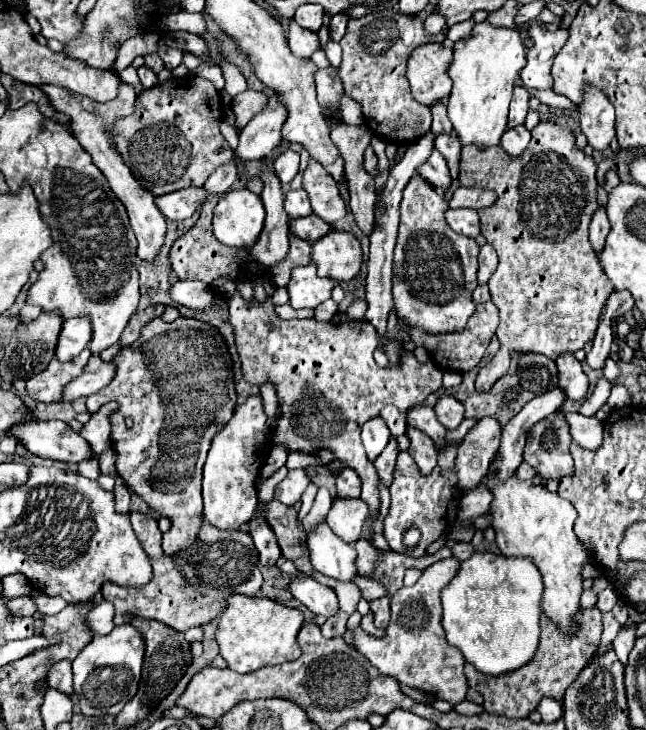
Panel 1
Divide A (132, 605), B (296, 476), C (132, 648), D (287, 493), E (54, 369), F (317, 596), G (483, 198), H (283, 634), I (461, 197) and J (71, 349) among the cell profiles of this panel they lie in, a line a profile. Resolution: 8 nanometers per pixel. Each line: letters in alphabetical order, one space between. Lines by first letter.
A
B D
C
E
F
G I
H
J

